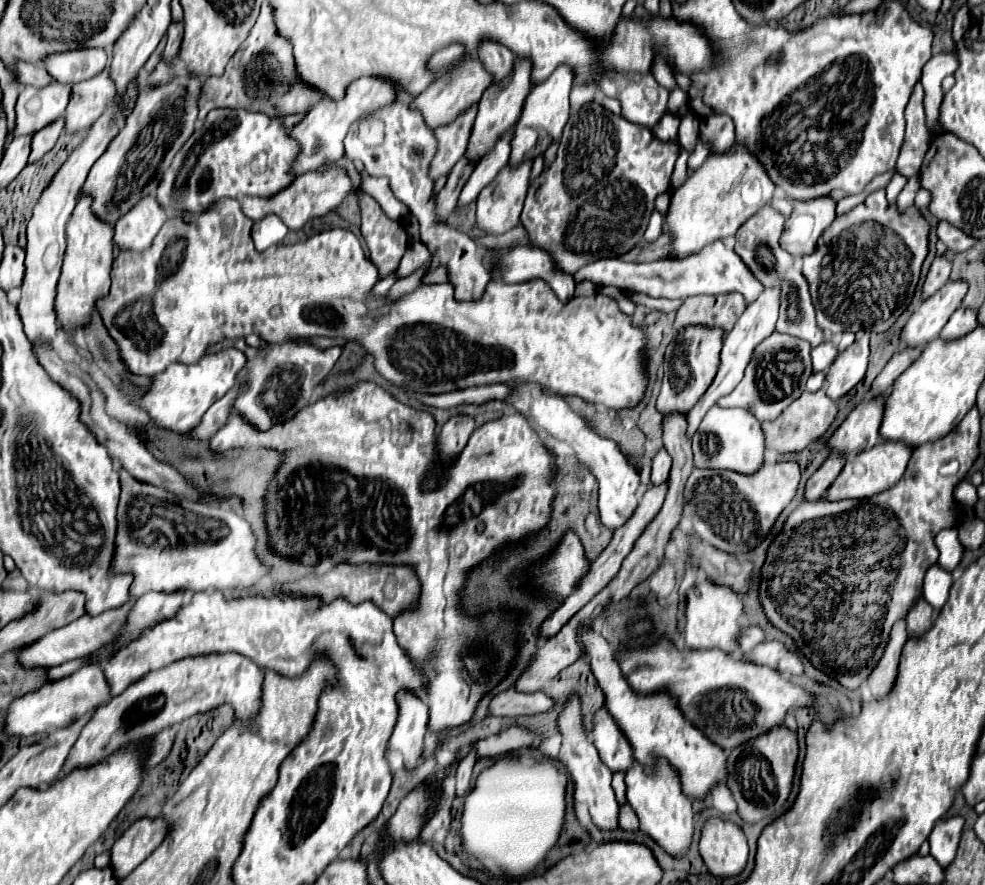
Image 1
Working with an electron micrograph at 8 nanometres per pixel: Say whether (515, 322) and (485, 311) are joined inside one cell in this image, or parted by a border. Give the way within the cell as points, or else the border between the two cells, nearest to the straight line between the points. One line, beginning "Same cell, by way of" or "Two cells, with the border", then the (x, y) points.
Same cell, by way of (485, 320)

